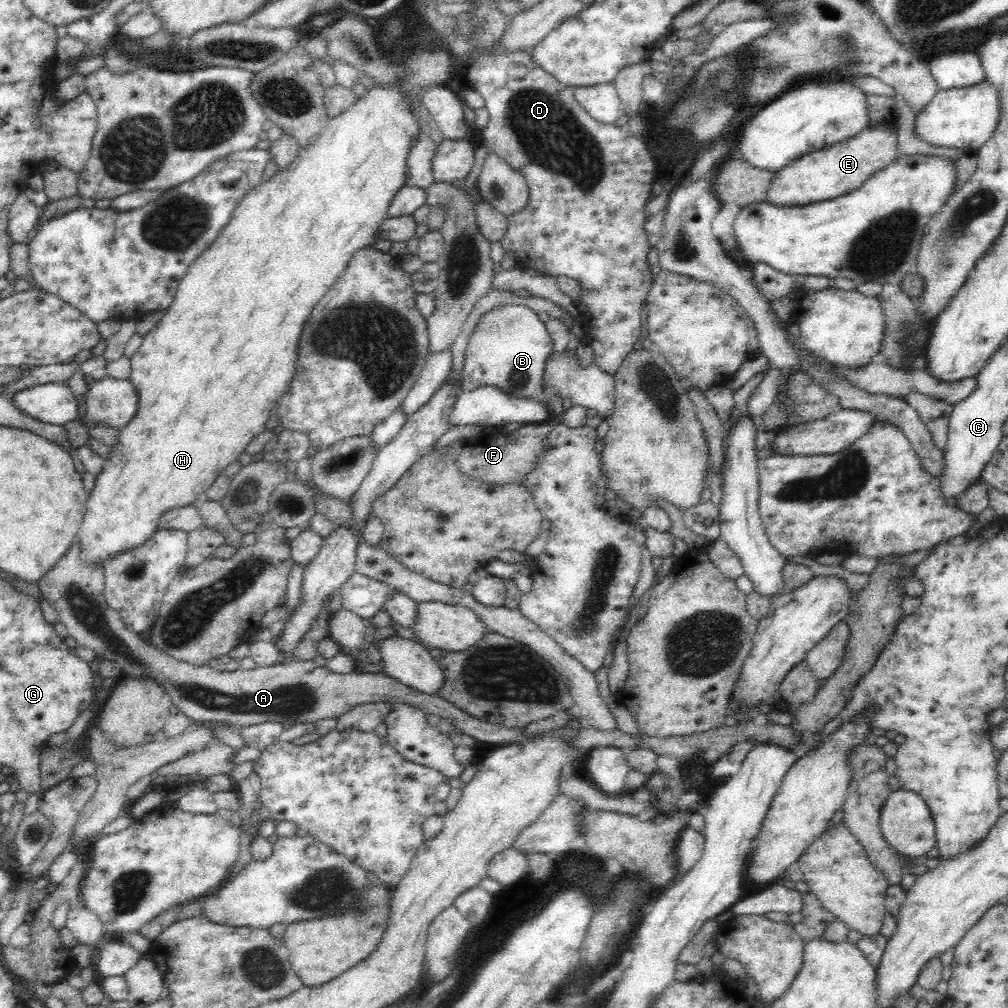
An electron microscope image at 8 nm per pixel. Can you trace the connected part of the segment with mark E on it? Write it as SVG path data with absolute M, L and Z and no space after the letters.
M892 124L892 128L880 130L868 128L854 138L806 154L781 168L768 188L766 202L777 206L805 206L839 198L844 193L860 188L872 174L884 170L884 167L892 164L897 157L896 125Z

